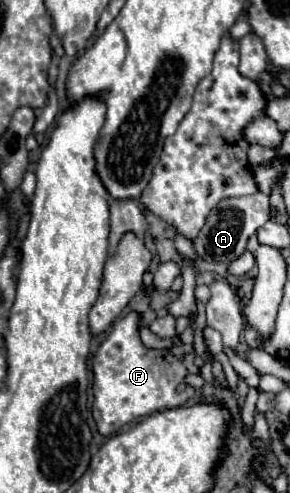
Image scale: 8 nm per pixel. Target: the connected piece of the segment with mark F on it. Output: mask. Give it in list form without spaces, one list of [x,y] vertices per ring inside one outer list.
[[[135,314],[115,320],[107,338],[101,342],[93,356],[93,418],[103,436],[115,434],[133,418],[149,416],[151,412],[177,408],[193,398],[193,388],[177,392],[179,382],[187,376],[181,358],[171,356],[167,350],[149,350],[141,344],[139,328],[135,328]]]

